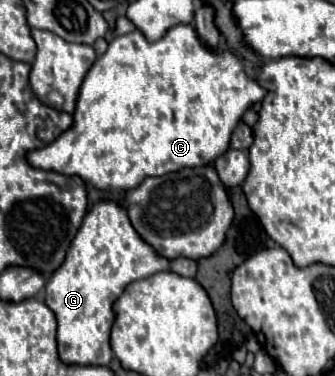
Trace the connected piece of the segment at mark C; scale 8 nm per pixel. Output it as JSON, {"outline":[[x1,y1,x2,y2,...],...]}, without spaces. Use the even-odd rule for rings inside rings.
{"outline":[[178,24,156,42,134,30,116,36,86,74,74,112,74,126,46,148,30,152,28,160,40,170,76,174,100,190,132,190,144,176,164,176,180,168,212,164,230,148,232,132,244,112,264,96,266,90,246,76,244,62,228,50,206,46,192,24]]}

